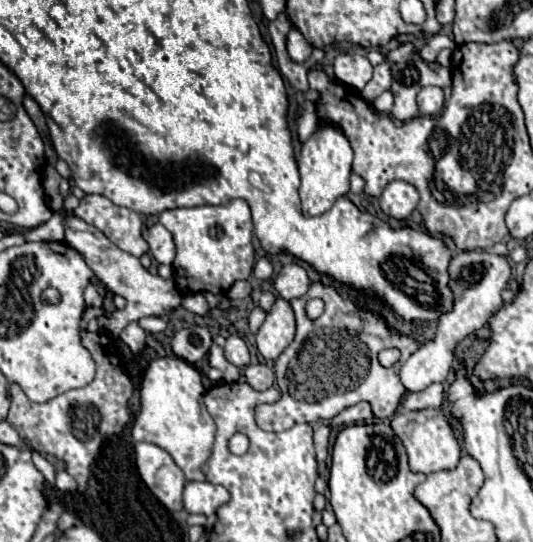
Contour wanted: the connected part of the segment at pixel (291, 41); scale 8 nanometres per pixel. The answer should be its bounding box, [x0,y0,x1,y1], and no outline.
[287,28,313,62]

